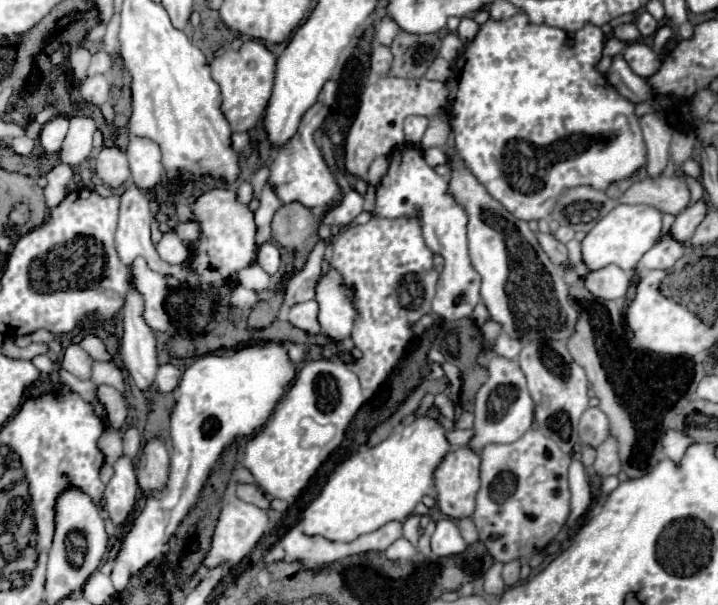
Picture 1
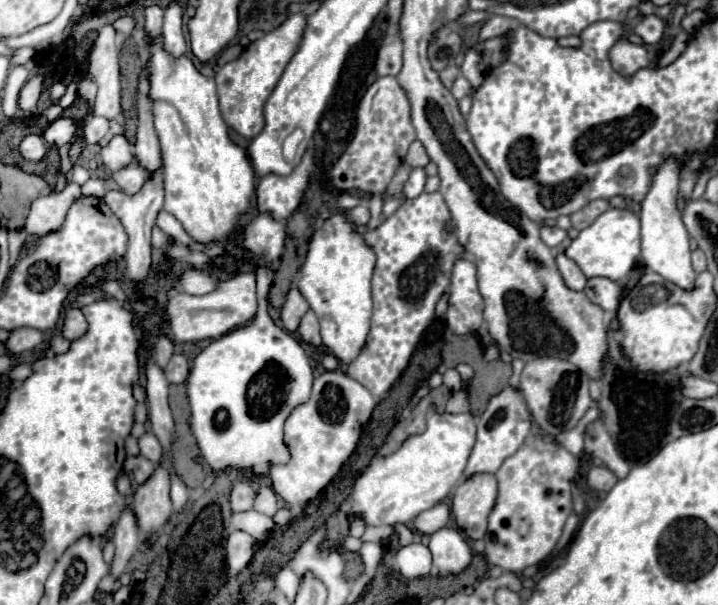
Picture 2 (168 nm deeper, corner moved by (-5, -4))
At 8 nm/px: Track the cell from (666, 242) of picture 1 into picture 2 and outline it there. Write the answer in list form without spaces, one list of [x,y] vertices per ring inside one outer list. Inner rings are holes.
[[[675,159],[665,161],[655,177],[651,191],[647,193],[645,201],[641,203],[641,259],[643,263],[659,273],[663,279],[679,285],[681,289],[693,289],[695,287],[695,271],[691,267],[691,251],[689,251],[689,233],[681,221],[681,215],[677,211],[677,187],[679,187],[679,163]]]

